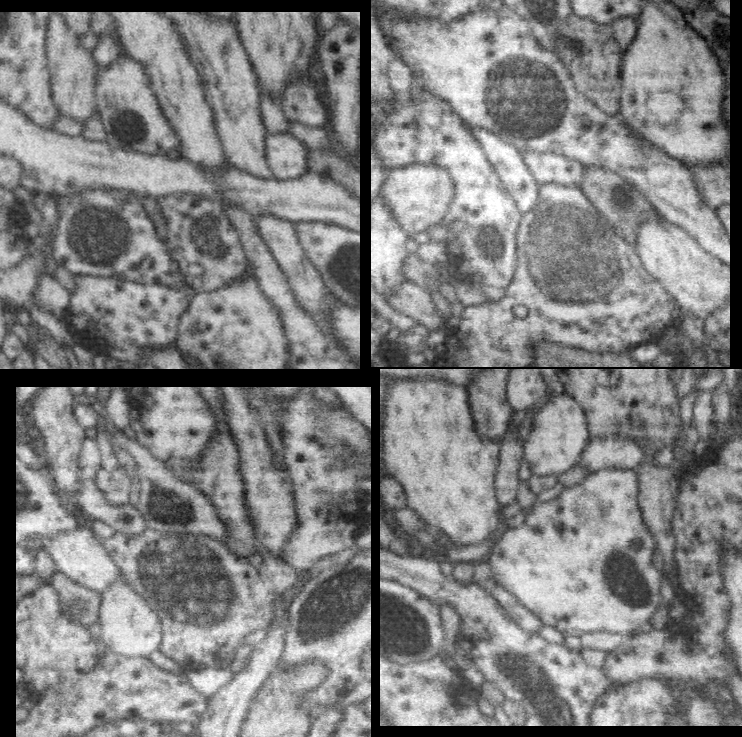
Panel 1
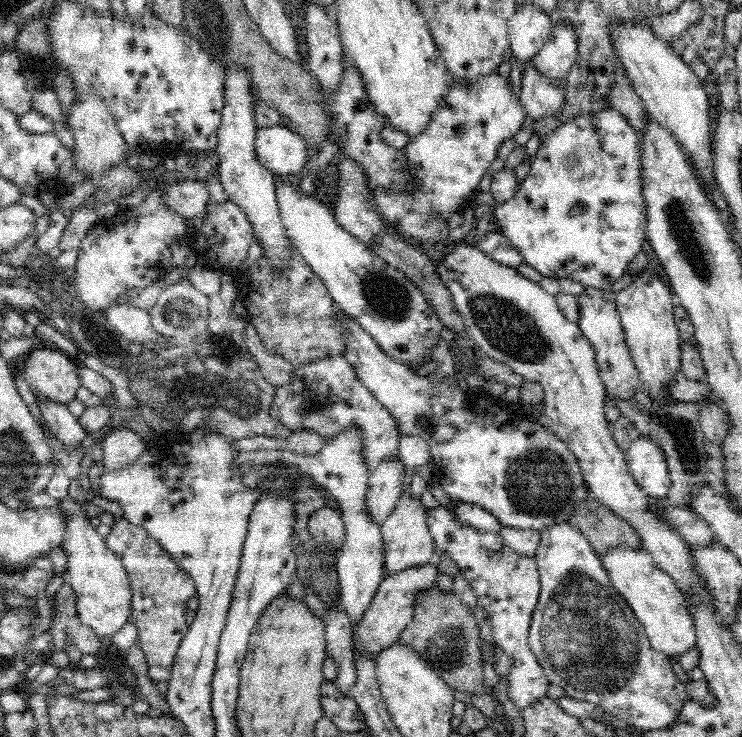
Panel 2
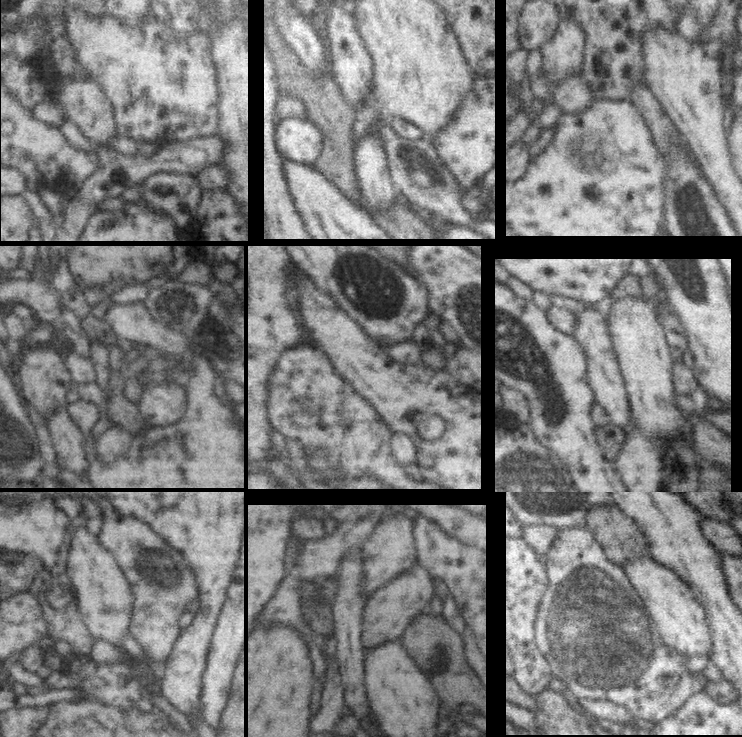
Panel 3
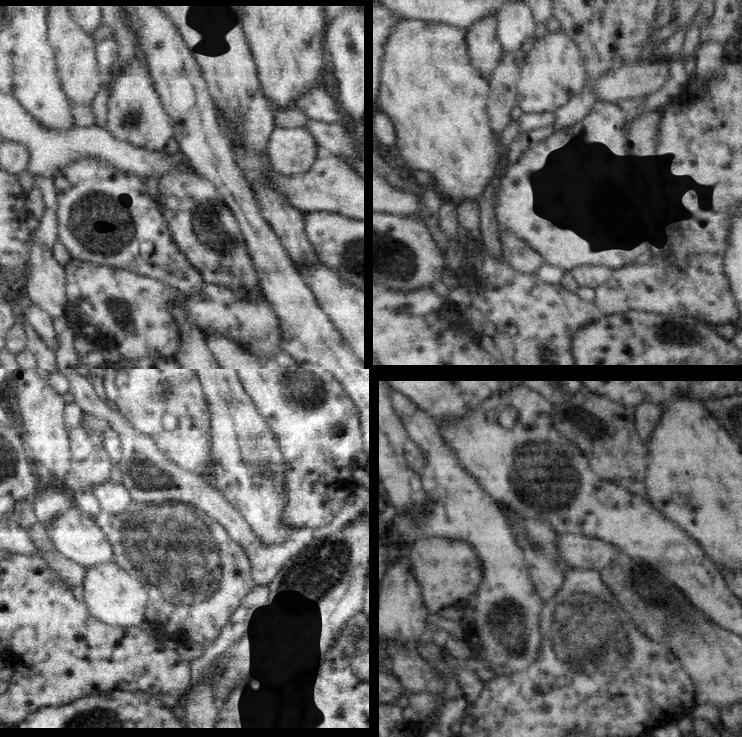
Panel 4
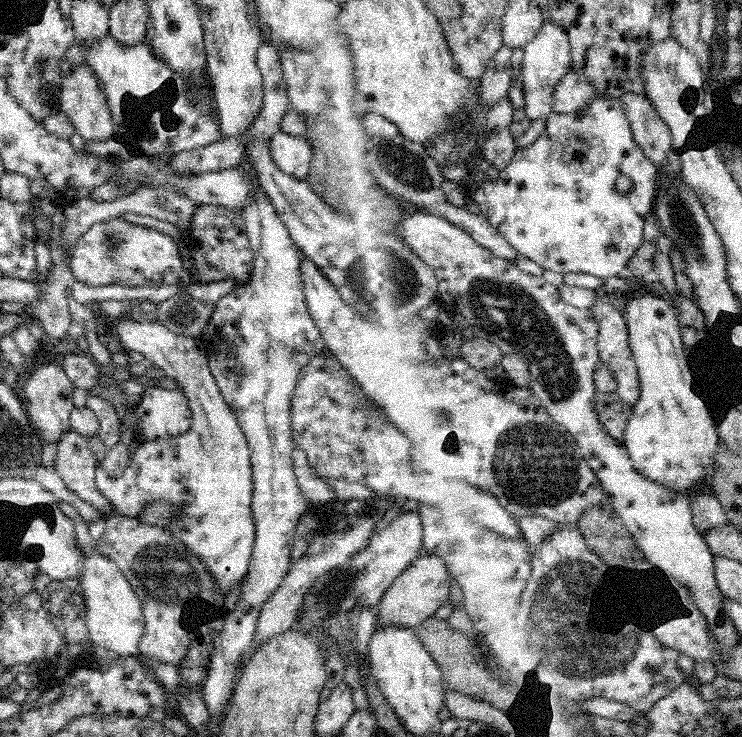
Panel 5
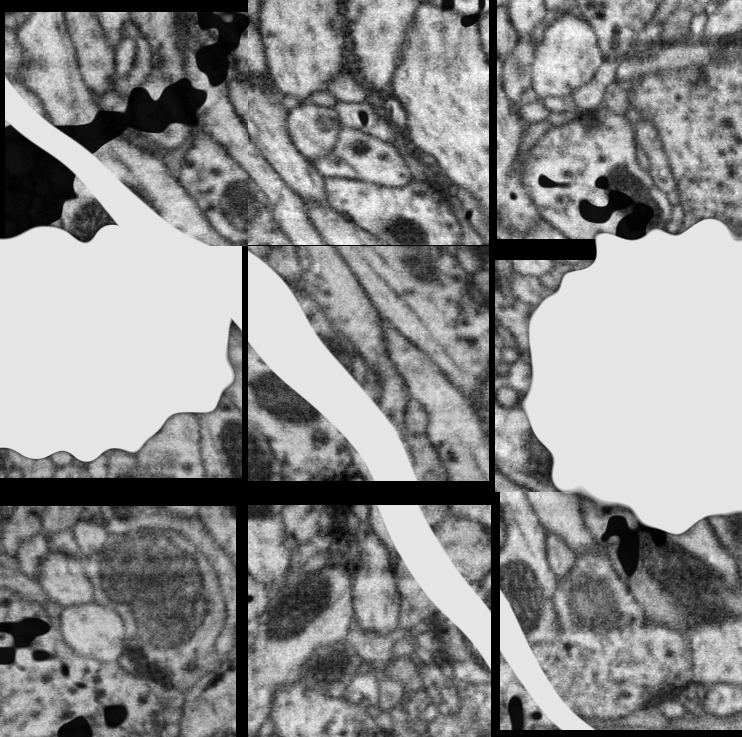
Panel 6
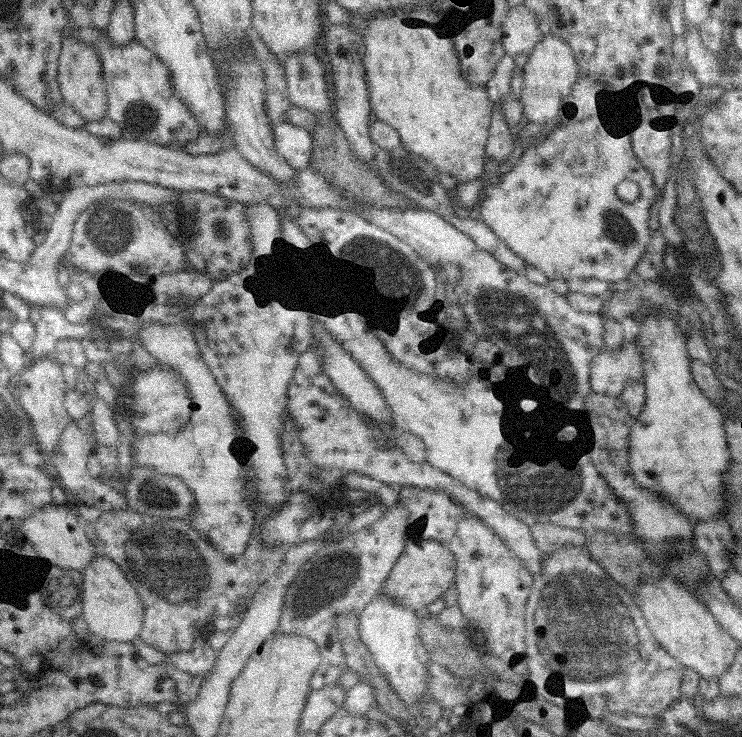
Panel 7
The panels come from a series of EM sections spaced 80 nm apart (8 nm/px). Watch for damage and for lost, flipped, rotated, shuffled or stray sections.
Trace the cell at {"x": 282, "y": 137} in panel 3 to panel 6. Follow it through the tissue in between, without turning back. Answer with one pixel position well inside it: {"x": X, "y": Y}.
{"x": 314, "y": 129}

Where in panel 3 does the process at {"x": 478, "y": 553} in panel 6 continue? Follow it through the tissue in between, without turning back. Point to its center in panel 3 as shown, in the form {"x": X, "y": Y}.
{"x": 390, "y": 610}

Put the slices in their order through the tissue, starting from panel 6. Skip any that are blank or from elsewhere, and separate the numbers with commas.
6, 4, 1, 7, 5, 3, 2

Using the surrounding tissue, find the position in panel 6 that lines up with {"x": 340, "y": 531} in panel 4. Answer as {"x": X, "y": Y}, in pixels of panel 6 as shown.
{"x": 328, "y": 563}

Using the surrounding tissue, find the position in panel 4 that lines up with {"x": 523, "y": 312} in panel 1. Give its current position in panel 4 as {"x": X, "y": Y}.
{"x": 543, "y": 694}

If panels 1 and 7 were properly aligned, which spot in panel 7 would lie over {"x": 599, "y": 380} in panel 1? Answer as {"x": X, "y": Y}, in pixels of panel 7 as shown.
{"x": 590, "y": 23}

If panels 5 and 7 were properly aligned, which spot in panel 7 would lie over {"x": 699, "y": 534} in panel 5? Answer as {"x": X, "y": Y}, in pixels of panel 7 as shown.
{"x": 702, "y": 543}

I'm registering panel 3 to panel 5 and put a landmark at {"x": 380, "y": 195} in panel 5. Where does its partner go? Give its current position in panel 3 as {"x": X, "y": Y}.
{"x": 402, "y": 195}

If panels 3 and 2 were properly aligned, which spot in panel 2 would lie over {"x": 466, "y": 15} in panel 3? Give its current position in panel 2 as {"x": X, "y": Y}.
{"x": 450, "y": 23}

